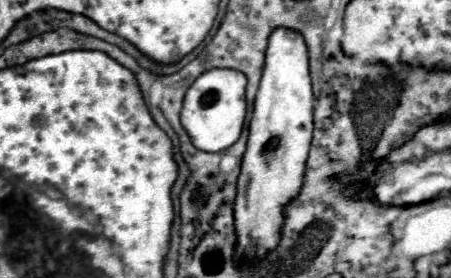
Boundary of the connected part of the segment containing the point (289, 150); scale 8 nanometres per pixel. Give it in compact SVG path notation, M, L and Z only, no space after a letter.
M276 28L266 50L266 66L254 104L256 116L250 120L248 148L238 178L238 196L234 204L238 258L256 260L274 250L280 242L282 208L300 192L304 166L312 140L314 94L308 74L308 50L298 32Z

